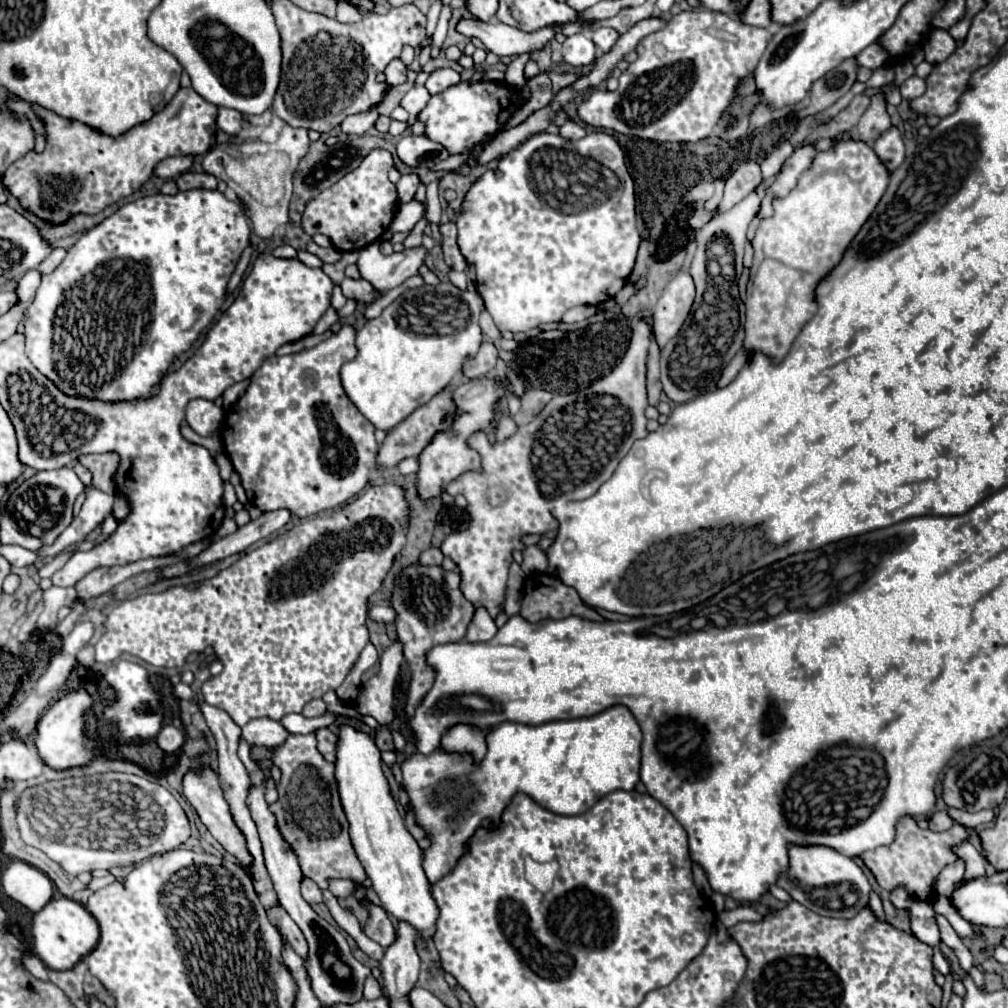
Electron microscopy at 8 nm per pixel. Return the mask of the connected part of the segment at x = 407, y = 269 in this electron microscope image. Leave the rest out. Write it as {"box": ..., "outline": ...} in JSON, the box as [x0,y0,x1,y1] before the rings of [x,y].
{"box":[357,243,429,293],"outline":[[[371,243],[359,251],[357,267],[361,271],[361,277],[365,277],[375,289],[383,293],[399,287],[405,279],[419,275],[427,253],[429,251],[421,245],[385,257],[379,251],[379,243]]]}

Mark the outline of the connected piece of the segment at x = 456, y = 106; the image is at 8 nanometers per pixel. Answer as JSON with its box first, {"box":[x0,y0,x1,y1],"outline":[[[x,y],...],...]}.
{"box":[419,81,521,155],"outline":[[[463,81],[445,89],[445,93],[431,95],[427,107],[419,113],[419,119],[427,123],[425,135],[445,145],[449,153],[455,155],[467,147],[479,145],[485,137],[497,135],[519,103],[521,103],[521,95],[505,85],[499,87],[497,83],[485,83],[485,81],[469,85],[469,81]]]}

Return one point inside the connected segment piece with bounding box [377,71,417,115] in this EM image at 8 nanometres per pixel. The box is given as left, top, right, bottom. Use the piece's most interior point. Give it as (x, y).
(391, 99)

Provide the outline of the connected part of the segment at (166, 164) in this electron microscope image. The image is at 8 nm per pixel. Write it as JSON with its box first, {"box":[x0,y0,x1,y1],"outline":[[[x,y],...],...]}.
{"box":[153,157,193,179],"outline":[[[169,157],[169,159],[163,159],[163,163],[155,165],[155,171],[153,171],[153,177],[161,177],[161,179],[171,179],[171,177],[177,177],[185,171],[189,171],[189,167],[193,165],[193,157]]]}

